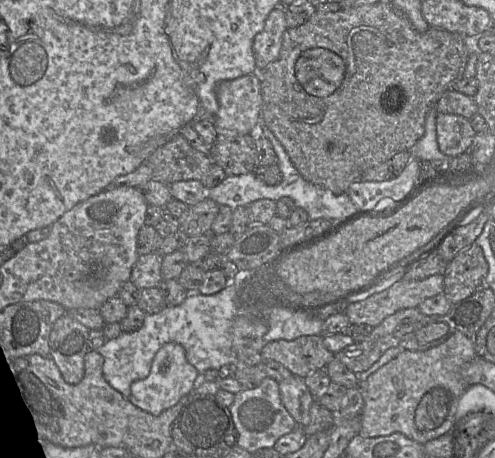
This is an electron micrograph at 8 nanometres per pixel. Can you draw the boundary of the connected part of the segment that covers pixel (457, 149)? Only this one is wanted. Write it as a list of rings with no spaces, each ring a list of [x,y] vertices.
[[[437,113],[437,143],[449,158],[466,152],[476,135],[469,119],[457,114]]]

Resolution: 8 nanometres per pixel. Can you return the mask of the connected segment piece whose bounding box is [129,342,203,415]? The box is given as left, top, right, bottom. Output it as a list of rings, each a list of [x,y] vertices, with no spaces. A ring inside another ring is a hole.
[[[169,342],[156,353],[150,374],[131,384],[129,401],[145,412],[159,415],[189,396],[201,380],[203,375],[200,376],[197,369],[188,362],[185,349],[180,344]]]

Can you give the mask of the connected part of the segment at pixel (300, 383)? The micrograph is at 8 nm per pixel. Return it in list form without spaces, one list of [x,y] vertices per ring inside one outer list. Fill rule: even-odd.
[[[293,375],[279,383],[281,401],[298,424],[305,427],[310,422],[310,408],[315,398],[305,384],[304,378]]]

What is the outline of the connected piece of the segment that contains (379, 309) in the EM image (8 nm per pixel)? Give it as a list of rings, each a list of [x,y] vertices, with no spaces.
[[[434,274],[422,280],[401,279],[365,299],[352,300],[344,314],[351,324],[375,327],[397,311],[417,307],[426,298],[441,294],[443,290],[443,274]]]

